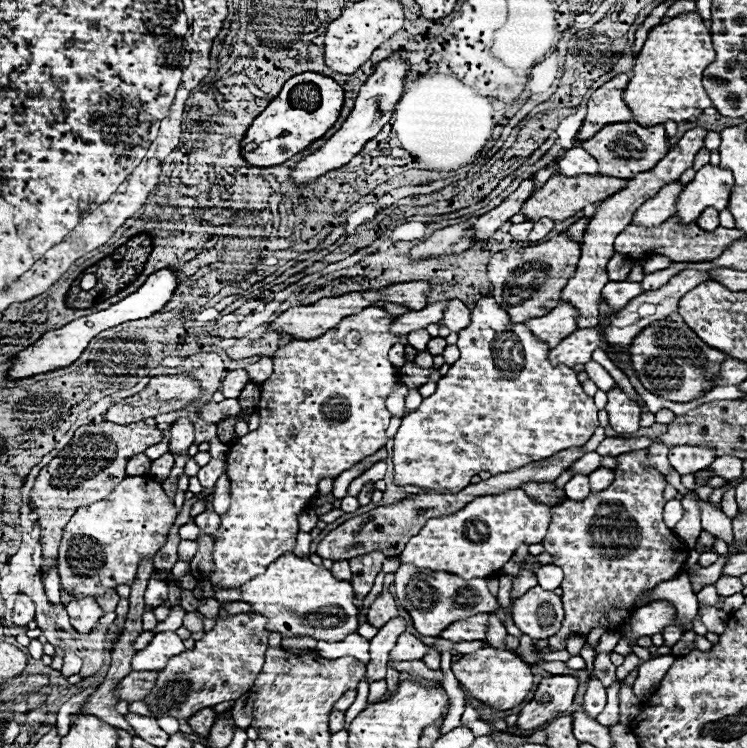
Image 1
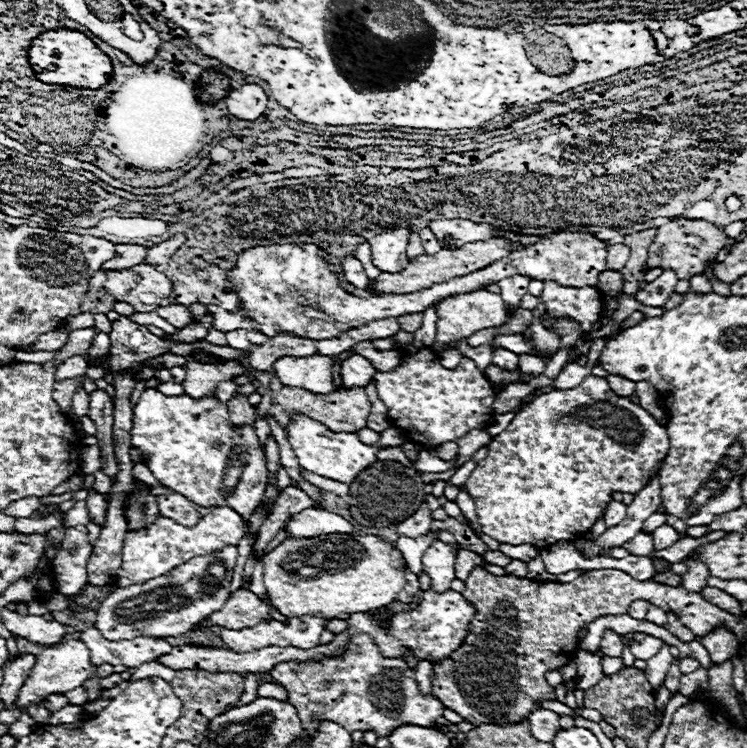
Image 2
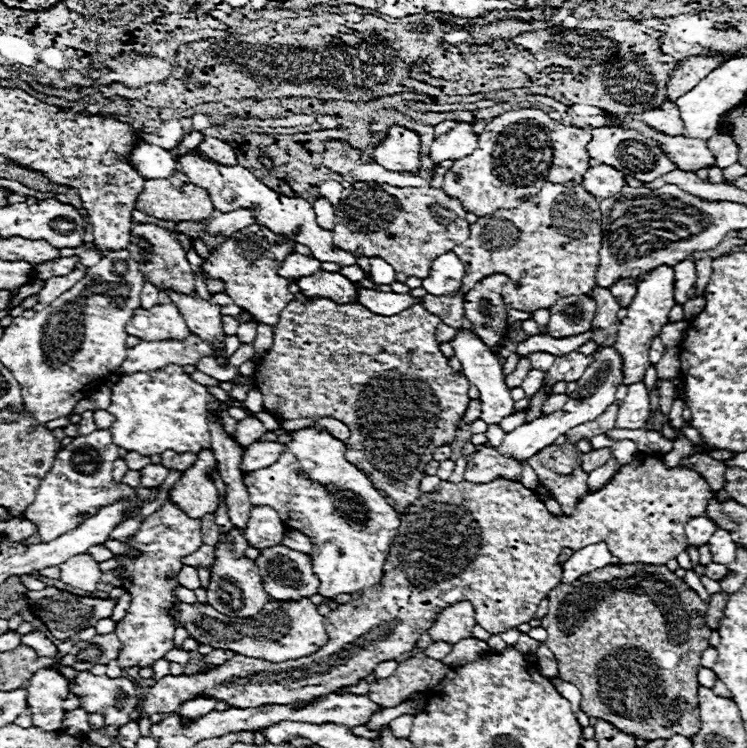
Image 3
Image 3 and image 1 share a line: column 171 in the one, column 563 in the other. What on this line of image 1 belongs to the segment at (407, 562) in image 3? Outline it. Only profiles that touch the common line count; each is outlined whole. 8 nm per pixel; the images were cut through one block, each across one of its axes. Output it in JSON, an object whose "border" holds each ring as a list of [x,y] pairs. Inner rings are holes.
{"border":[[[550,676],[544,678],[534,692],[534,698],[518,714],[516,726],[520,730],[540,730],[558,714],[566,712],[578,690],[576,676]]]}

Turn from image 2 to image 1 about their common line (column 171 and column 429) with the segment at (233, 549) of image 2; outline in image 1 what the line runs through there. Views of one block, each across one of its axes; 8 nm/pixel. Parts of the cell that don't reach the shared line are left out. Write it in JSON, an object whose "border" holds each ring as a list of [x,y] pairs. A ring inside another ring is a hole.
{"border":[[[406,564],[396,572],[394,590],[396,602],[412,616],[414,628],[424,636],[440,636],[450,624],[482,612],[494,612],[500,606],[496,596],[488,592],[484,578],[466,582],[464,578],[454,578],[454,574],[430,574],[430,570],[418,570],[416,566]]]}

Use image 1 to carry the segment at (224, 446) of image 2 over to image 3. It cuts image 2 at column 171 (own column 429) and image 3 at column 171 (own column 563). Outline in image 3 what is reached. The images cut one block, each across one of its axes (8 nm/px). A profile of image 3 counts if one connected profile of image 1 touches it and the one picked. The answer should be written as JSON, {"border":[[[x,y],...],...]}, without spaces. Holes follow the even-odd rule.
{"border":[[[168,366],[168,370],[136,372],[132,376],[120,376],[112,388],[110,414],[116,416],[110,432],[114,444],[124,450],[136,450],[144,456],[162,454],[164,450],[174,450],[178,454],[210,448],[210,428],[208,406],[216,398],[206,390],[206,386],[194,382],[182,366]]]}

